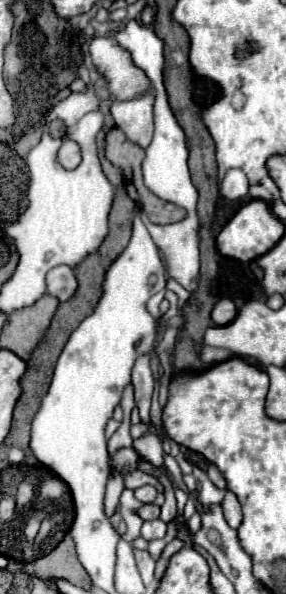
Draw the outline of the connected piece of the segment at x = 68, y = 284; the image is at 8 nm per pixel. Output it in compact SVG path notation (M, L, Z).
M59 265L47 273L47 293L57 297L59 301L67 301L75 293L75 289L77 289L77 279L71 267Z

